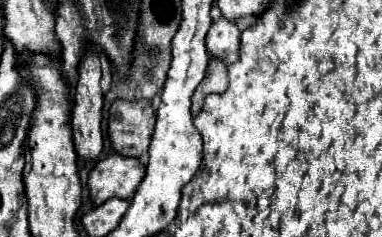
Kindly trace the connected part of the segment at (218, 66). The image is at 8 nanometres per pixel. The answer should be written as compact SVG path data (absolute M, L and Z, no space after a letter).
M218 58L208 60L206 76L200 82L200 86L196 88L194 96L192 96L192 114L194 116L198 116L198 112L202 110L204 98L210 92L224 92L226 90L226 84L228 84L228 72L226 70L228 70L228 66L222 60L218 60Z

